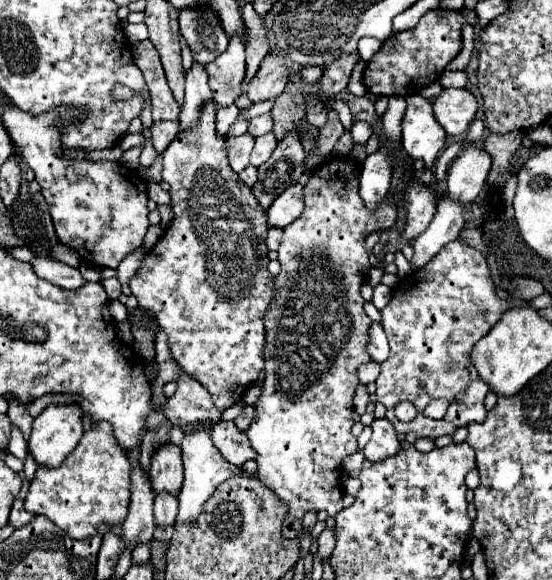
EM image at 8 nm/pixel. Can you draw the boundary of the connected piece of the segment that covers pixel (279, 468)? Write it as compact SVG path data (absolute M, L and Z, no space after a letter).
M331 157L325 165L321 165L317 171L311 173L309 183L303 187L305 191L305 211L299 219L295 219L291 225L287 225L283 229L281 235L281 245L279 245L279 257L277 261L281 263L281 273L275 277L275 297L271 299L267 311L265 311L265 349L263 349L263 357L265 357L265 381L263 381L263 391L259 395L259 399L255 401L255 417L251 421L251 425L247 427L247 437L251 441L251 447L257 451L257 475L259 479L271 487L271 491L275 491L287 505L289 505L289 515L291 517L303 517L307 511L321 511L325 509L329 517L335 517L341 509L343 509L343 491L339 489L339 479L341 479L341 461L345 455L351 455L357 451L357 437L351 435L351 427L353 427L353 395L355 389L359 385L359 377L357 377L357 369L363 363L369 363L371 357L367 353L367 343L369 343L369 325L371 319L367 317L363 305L365 299L361 297L361 285L367 279L367 271L371 269L369 265L369 251L365 249L365 237L373 231L379 229L389 229L395 225L397 221L397 205L391 197L391 193L383 199L383 203L375 209L369 211L363 203L363 199L359 197L359 167L353 159L343 159L343 157Z

